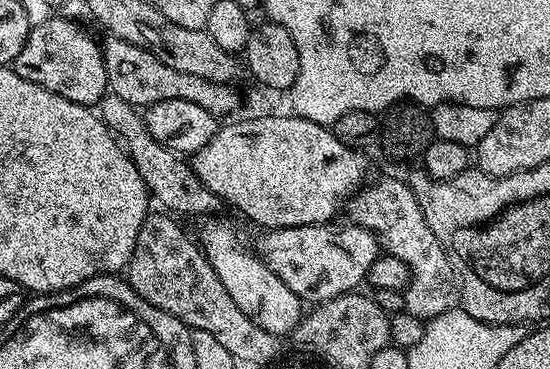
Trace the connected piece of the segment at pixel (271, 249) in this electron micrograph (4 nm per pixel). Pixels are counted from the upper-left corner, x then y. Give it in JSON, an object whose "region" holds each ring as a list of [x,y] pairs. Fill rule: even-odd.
{"region":[[[351,223],[336,224],[273,228],[258,248],[268,267],[303,302],[317,305],[357,290],[365,282],[372,262],[378,259],[380,244],[370,231]]]}

